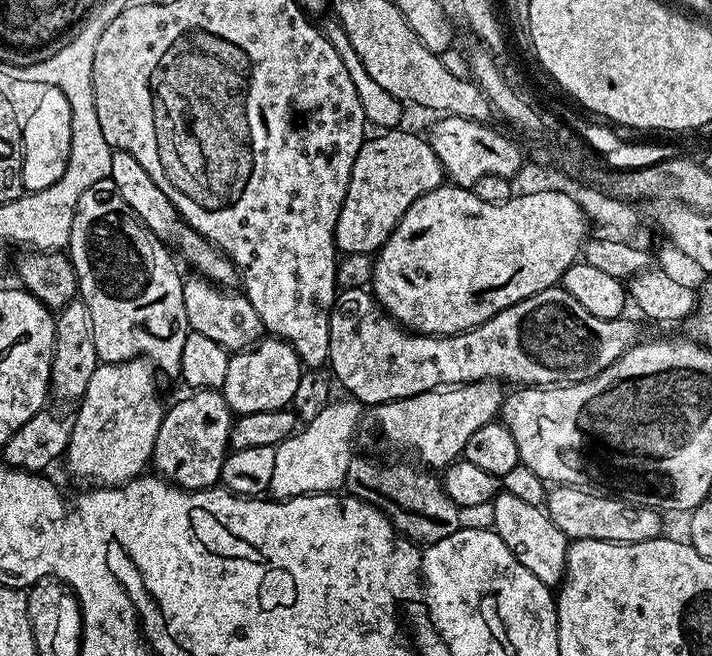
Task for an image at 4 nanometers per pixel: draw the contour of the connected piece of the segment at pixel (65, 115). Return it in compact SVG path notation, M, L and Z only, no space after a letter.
M21 80L20 88L28 88L28 96L32 96L32 104L28 104L28 108L32 108L31 115L27 115L23 120L23 128L18 133L24 145L20 175L22 188L25 193L41 192L54 186L54 182L58 182L66 170L70 154L72 111L66 94L62 94L58 86Z

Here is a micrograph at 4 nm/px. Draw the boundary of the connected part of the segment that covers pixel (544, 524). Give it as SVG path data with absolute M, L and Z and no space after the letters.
M505 490L501 491L491 503L493 506L491 527L498 534L498 538L502 538L506 546L510 546L514 558L518 558L518 562L522 562L522 566L526 566L526 570L530 570L530 574L534 574L543 584L559 585L564 579L566 570L570 543L568 536L562 534L558 526L554 526L554 522L541 505L531 505Z

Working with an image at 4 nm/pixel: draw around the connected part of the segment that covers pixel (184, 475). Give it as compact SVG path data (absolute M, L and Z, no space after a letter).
M214 388L192 390L187 393L185 400L165 411L162 426L158 428L158 438L154 438L151 467L168 483L186 492L201 492L203 488L215 488L220 484L220 475L224 459L229 454L228 439L232 429L234 413L226 402L223 391Z

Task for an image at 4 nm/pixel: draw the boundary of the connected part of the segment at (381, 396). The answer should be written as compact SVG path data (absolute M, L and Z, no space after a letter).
M563 286L542 290L522 302L518 302L498 314L494 314L494 318L482 322L477 328L472 328L468 332L456 332L452 336L422 336L401 328L400 325L380 307L375 296L372 295L367 287L337 291L336 301L328 317L330 318L330 350L328 351L327 367L329 369L332 368L333 373L331 372L331 375L334 377L334 380L334 375L336 375L337 381L335 380L335 383L337 385L340 383L341 386L348 391L345 393L347 393L351 399L360 401L361 405L364 406L388 404L392 400L410 398L423 392L435 392L449 386L469 384L470 382L478 382L479 380L498 380L505 385L512 384L508 386L559 386L562 384L577 384L578 382L589 380L598 374L602 374L602 370L606 370L606 366L610 366L618 358L622 358L622 354L627 352L638 340L636 328L628 321L628 318L621 318L619 320L594 318L594 314L590 314L590 310L585 310L585 308L575 300L574 294L567 292Z

